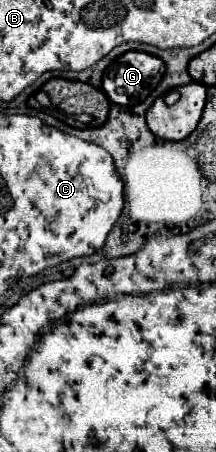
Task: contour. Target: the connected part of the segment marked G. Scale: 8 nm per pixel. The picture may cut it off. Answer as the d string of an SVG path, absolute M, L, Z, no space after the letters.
M126 52L118 56L104 72L102 92L112 104L140 104L162 80L166 66L160 58L146 52Z

